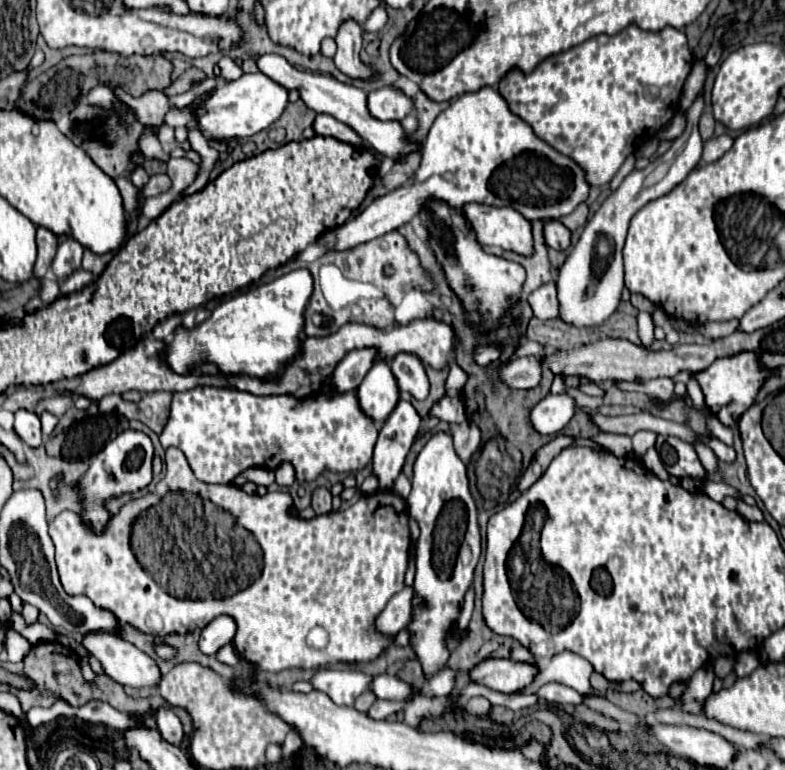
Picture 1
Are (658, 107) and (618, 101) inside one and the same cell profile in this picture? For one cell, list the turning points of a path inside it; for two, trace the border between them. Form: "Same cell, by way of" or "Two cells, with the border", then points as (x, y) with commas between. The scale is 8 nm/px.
Same cell, by way of (635, 110), (628, 98)

